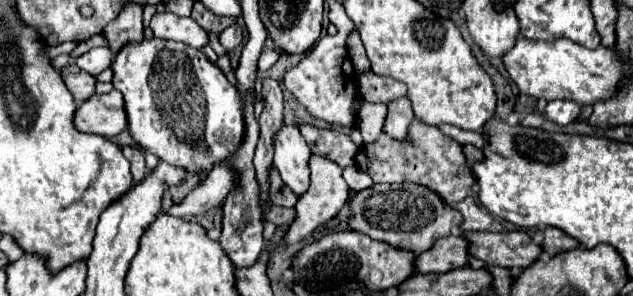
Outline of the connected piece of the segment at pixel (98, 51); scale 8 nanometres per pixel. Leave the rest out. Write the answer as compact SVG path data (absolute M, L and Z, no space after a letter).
M94 47L88 53L84 53L82 57L78 57L76 63L78 63L80 69L84 69L90 75L96 77L96 75L100 75L104 69L108 69L112 65L112 59L114 59L114 55L110 53L108 47Z

